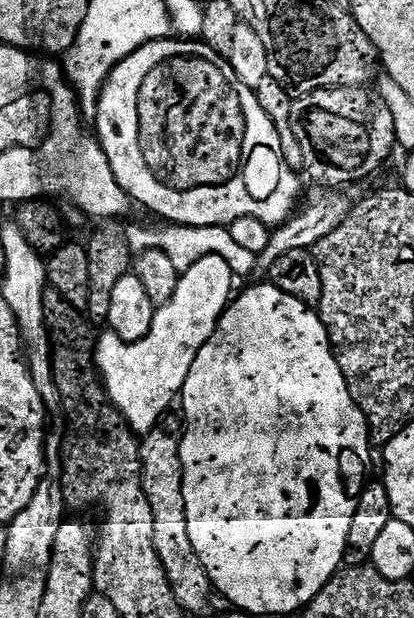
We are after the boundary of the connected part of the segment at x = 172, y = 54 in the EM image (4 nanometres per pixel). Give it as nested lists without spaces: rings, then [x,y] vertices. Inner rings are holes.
[[[169,37],[167,39],[154,40],[144,44],[136,52],[130,53],[118,64],[105,81],[101,93],[100,102],[97,105],[97,115],[94,122],[94,134],[100,140],[102,149],[110,161],[110,169],[122,185],[133,204],[145,207],[156,215],[161,215],[161,220],[172,225],[182,227],[228,227],[238,217],[255,217],[262,221],[270,229],[275,229],[283,223],[287,223],[293,214],[292,206],[300,195],[300,178],[297,172],[291,171],[284,164],[282,157],[282,141],[278,141],[278,129],[274,129],[274,121],[262,109],[255,90],[240,82],[238,73],[229,65],[227,58],[219,55],[214,49],[203,41],[193,41],[185,37]]]

